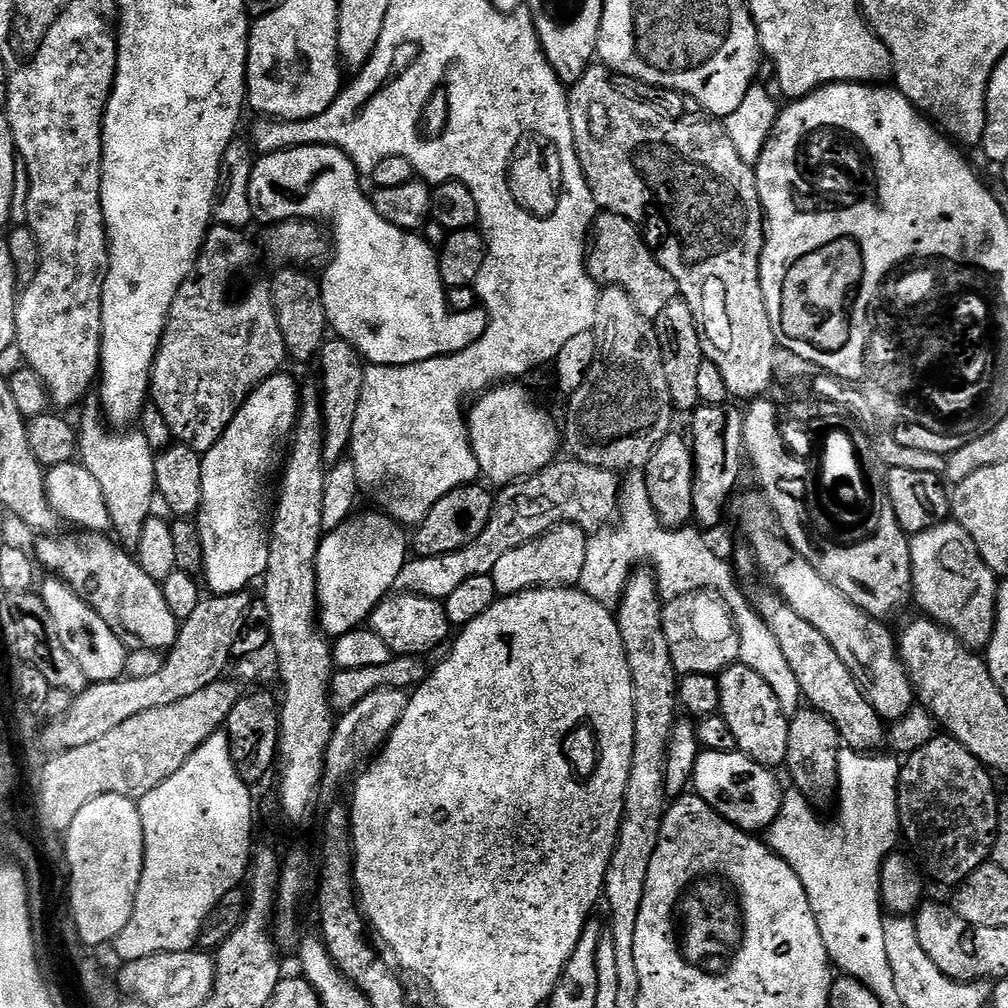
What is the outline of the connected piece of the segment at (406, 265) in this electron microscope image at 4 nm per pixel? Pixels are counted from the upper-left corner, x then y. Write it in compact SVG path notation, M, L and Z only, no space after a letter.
M311 144L301 148L284 148L280 152L271 152L268 156L260 156L252 165L250 174L250 206L252 207L253 221L268 224L267 226L277 226L286 220L307 220L309 222L321 222L329 220L332 223L332 236L336 239L336 253L332 256L332 261L328 264L328 269L322 275L322 302L324 303L324 313L328 319L331 331L341 340L349 340L350 343L360 353L361 357L368 364L385 364L393 368L394 366L406 366L414 362L434 361L440 356L453 356L455 352L466 350L482 334L488 325L488 314L483 307L477 306L466 313L454 312L449 308L448 293L440 277L440 262L437 249L434 249L425 242L423 235L415 232L404 232L398 226L386 222L376 213L372 206L369 193L364 193L364 188L360 185L361 173L357 172L354 162L340 148L330 147L327 144Z

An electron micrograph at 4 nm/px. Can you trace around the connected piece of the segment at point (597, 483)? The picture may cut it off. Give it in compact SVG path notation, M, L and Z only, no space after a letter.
M571 458L557 459L527 480L507 485L501 492L504 493L495 497L486 530L482 530L474 542L450 554L416 556L398 576L395 591L400 594L419 593L443 602L458 590L458 586L462 586L462 582L466 582L466 578L491 574L502 554L510 554L510 550L537 540L551 528L557 528L559 524L576 524L585 530L596 530L617 515L617 473L604 472Z

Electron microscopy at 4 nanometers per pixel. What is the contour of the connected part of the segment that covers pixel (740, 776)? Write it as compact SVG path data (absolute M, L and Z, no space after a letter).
M739 750L701 751L692 771L690 784L695 795L702 797L719 816L726 818L735 828L749 834L760 834L771 826L780 809L782 787L776 781L776 775L773 769L763 768Z

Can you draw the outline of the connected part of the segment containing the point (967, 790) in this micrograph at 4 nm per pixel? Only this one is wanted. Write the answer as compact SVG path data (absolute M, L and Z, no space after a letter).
M938 734L901 765L897 788L901 835L917 851L925 875L944 886L962 884L991 857L999 812L991 778L989 769L947 734Z

